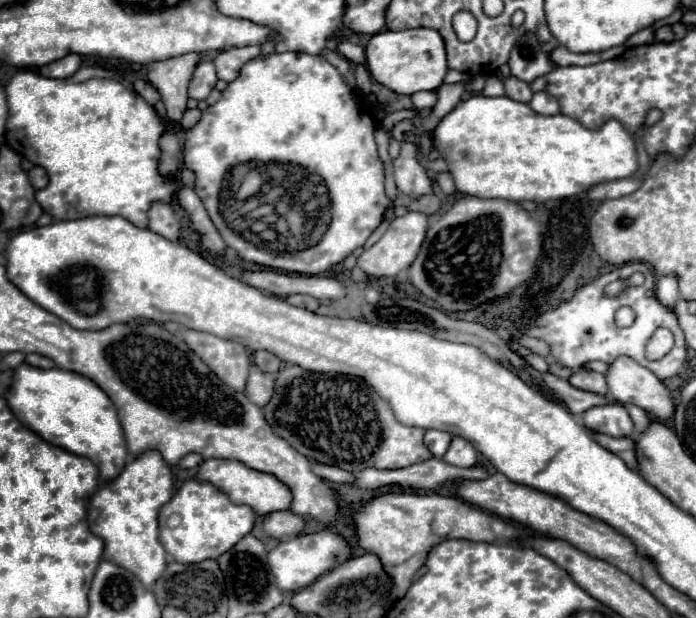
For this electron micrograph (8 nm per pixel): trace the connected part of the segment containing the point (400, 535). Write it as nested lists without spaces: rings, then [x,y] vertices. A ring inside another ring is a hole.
[[[384,493],[384,495],[378,495],[378,497],[372,497],[370,501],[362,501],[360,505],[352,505],[350,507],[350,519],[352,519],[352,525],[354,525],[354,537],[356,537],[356,543],[360,549],[364,549],[364,553],[372,553],[380,559],[384,571],[390,575],[392,579],[392,589],[388,593],[388,599],[400,599],[410,583],[412,583],[412,577],[416,575],[416,571],[420,569],[428,549],[444,539],[468,539],[468,541],[486,541],[486,543],[494,543],[496,539],[500,541],[510,541],[510,539],[516,539],[516,537],[522,537],[524,533],[522,531],[516,531],[510,523],[502,521],[502,519],[496,519],[488,513],[482,513],[480,509],[464,503],[460,497],[454,497],[454,495],[440,495],[440,493],[424,493],[424,495],[418,495],[418,493]]]

